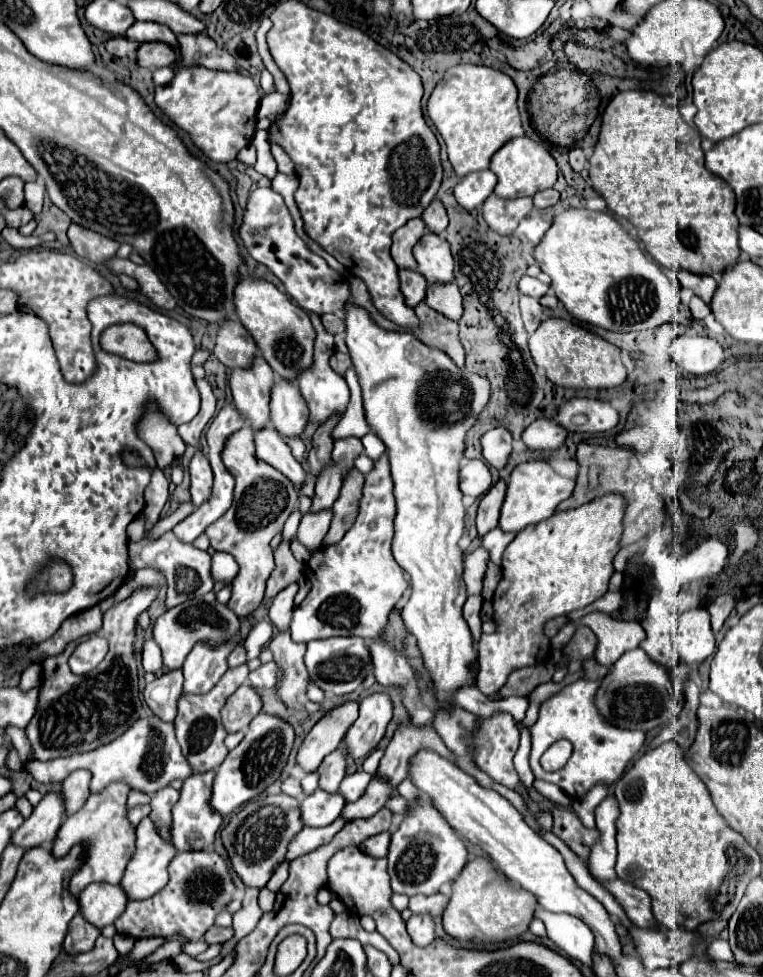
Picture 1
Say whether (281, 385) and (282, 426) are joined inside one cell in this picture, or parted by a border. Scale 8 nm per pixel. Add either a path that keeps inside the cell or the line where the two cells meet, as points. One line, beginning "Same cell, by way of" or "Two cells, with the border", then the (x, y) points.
Same cell, by way of (281, 424)

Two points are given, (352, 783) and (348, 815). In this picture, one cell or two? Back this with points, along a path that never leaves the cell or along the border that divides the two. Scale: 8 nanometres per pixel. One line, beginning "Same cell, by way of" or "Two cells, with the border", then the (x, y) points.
Two cells, with the border (346, 803), (353, 803), (359, 800), (359, 798), (363, 796), (364, 791), (367, 789), (367, 786), (372, 782), (372, 779), (374, 777)

